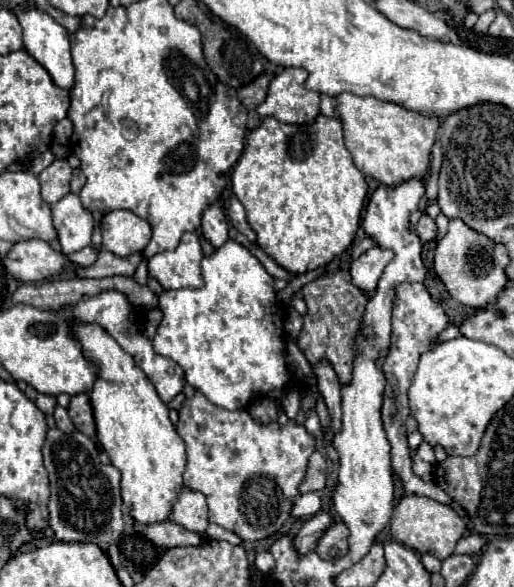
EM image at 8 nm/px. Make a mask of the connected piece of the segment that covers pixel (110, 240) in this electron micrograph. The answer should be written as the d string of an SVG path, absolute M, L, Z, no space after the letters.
M113 210L101 222L103 248L117 256L143 252L151 240L151 226L131 210Z

